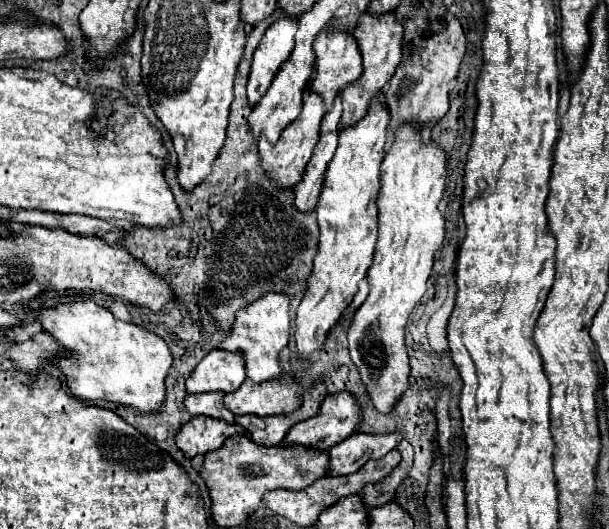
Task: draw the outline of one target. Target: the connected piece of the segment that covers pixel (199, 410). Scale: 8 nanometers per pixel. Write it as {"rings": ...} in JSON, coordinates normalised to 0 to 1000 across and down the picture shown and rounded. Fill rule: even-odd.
{"rings":[[[335,741],[328,749],[305,749],[302,767],[312,779],[312,786],[345,786],[345,790],[361,790],[374,802],[384,802],[384,783],[374,779],[365,764],[368,745],[361,741]]]}

